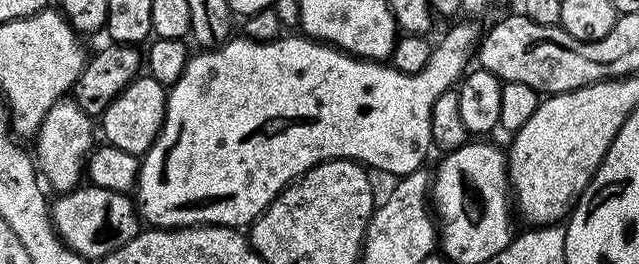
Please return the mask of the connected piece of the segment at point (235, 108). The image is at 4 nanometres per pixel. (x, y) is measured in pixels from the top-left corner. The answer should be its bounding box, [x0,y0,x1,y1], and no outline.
[137,23,481,229]

